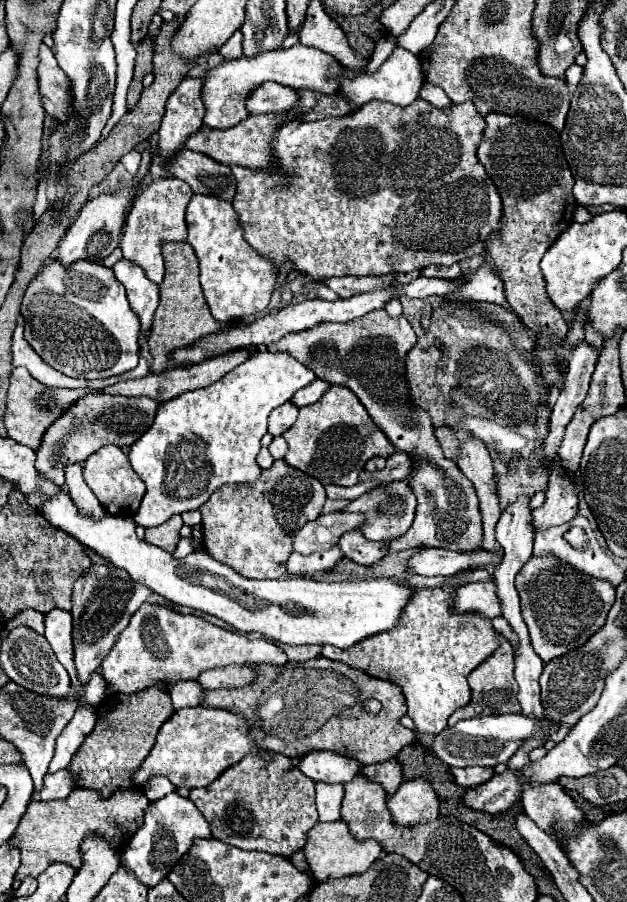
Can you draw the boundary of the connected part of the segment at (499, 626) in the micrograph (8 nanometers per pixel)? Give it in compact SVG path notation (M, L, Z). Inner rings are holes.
M496 616L496 618L492 620L492 626L494 626L498 632L502 632L504 636L512 638L510 642L512 642L512 646L514 646L514 650L516 650L516 634L512 634L512 628L508 626L508 622L506 622L502 616Z

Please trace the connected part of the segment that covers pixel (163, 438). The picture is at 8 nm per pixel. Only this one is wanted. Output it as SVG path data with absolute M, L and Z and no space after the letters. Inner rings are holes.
M256 352L246 362L230 370L226 376L216 380L214 384L184 392L178 398L162 402L154 424L144 436L130 446L128 458L136 474L146 482L146 494L142 504L134 516L136 524L144 528L160 526L174 514L182 514L188 510L198 510L218 488L232 484L254 484L262 476L262 468L256 462L260 452L260 440L266 434L266 420L276 406L282 406L292 398L294 392L312 384L316 374L300 364L296 358L284 352Z

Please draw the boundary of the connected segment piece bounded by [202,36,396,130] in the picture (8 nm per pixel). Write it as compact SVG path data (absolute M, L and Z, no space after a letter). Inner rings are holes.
M394 36L380 38L368 66L362 68L362 70L346 68L336 58L332 58L330 54L326 54L322 50L316 50L316 48L308 48L304 44L294 44L292 48L286 48L286 50L280 48L280 50L264 52L264 54L254 56L254 58L228 60L222 66L210 70L204 78L204 88L202 88L202 102L206 106L204 124L208 124L210 128L216 128L216 130L226 130L226 128L236 126L238 122L244 122L248 118L248 110L246 110L248 96L260 84L264 84L268 80L278 82L278 84L286 84L286 86L292 86L292 88L306 88L306 90L322 92L322 94L338 94L340 92L340 76L344 76L344 74L358 76L358 74L376 72L382 66L382 62L392 54L394 48L396 48L396 38Z

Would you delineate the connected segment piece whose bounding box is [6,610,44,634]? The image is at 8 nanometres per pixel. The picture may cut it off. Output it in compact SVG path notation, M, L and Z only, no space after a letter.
M24 610L24 612L20 612L16 618L12 618L10 622L6 622L6 628L10 630L10 628L16 628L18 624L28 624L28 626L32 626L38 634L44 634L44 614L40 614L40 612L36 612L36 610Z

